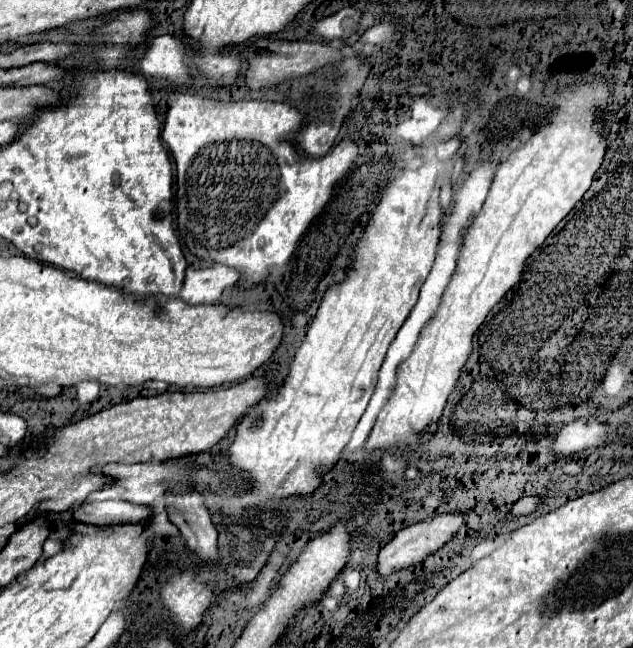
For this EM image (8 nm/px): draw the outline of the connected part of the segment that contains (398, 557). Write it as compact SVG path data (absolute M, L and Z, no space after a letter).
M455 511L455 513L443 513L443 515L433 517L433 519L419 521L411 527L401 529L389 543L385 543L381 547L379 559L377 559L377 573L381 577L389 577L391 573L397 573L401 569L407 569L407 567L413 567L413 565L421 563L423 559L433 555L437 549L441 549L445 543L449 543L463 525L465 525L465 513Z

